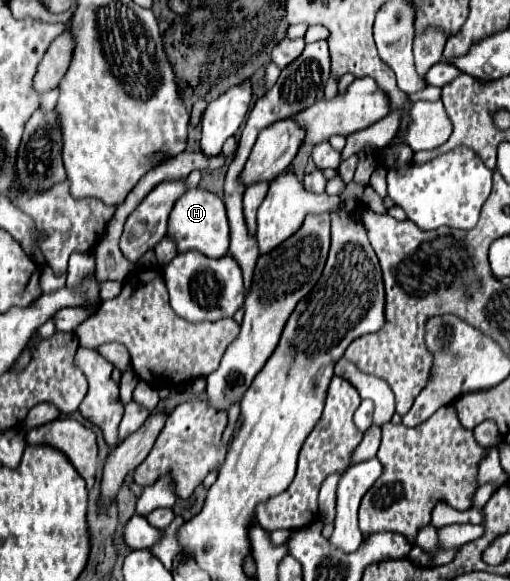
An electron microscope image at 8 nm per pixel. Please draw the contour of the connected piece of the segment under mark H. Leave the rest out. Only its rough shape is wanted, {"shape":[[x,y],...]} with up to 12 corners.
{"shape":[[186,191],[168,219],[178,253],[228,253],[224,201]]}

